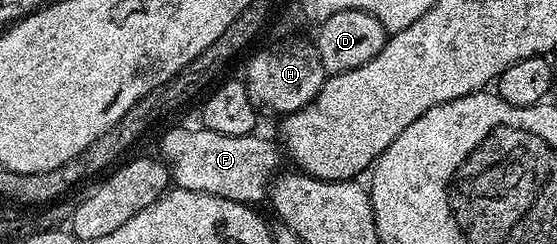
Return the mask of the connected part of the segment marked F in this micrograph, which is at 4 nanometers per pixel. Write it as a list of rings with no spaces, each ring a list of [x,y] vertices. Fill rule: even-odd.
[[[196,125],[196,127],[171,127],[164,133],[159,147],[163,150],[161,158],[167,164],[176,188],[225,197],[234,203],[259,205],[262,199],[264,202],[268,198],[272,178],[280,170],[280,148],[278,146],[275,148],[269,140],[258,139],[257,136],[258,134],[255,133],[250,135],[226,135],[225,133],[209,131],[202,125]]]

